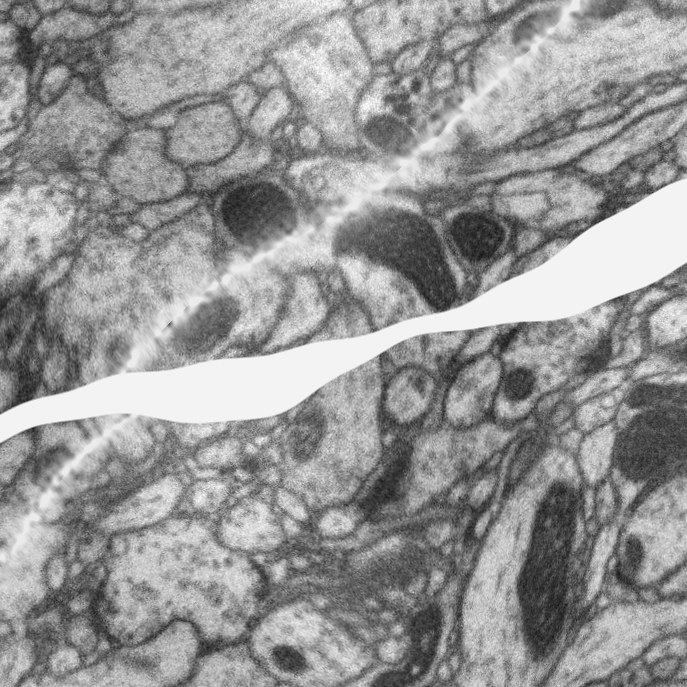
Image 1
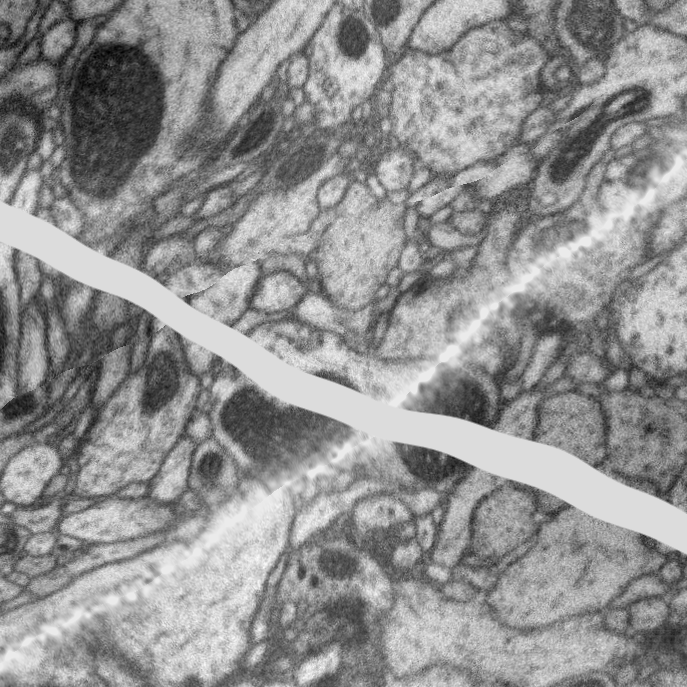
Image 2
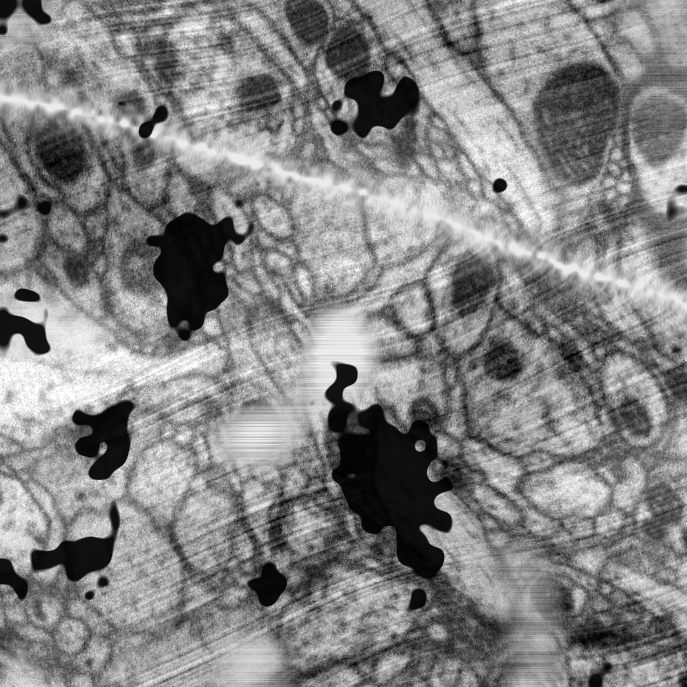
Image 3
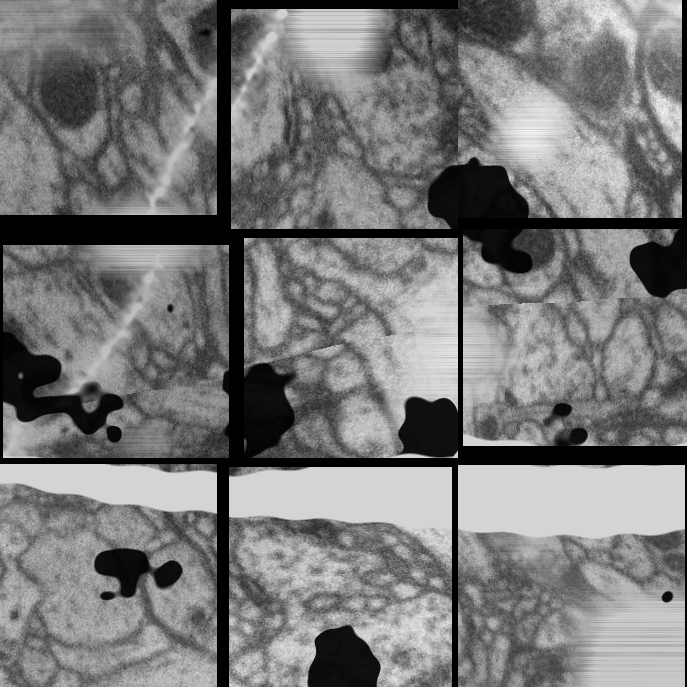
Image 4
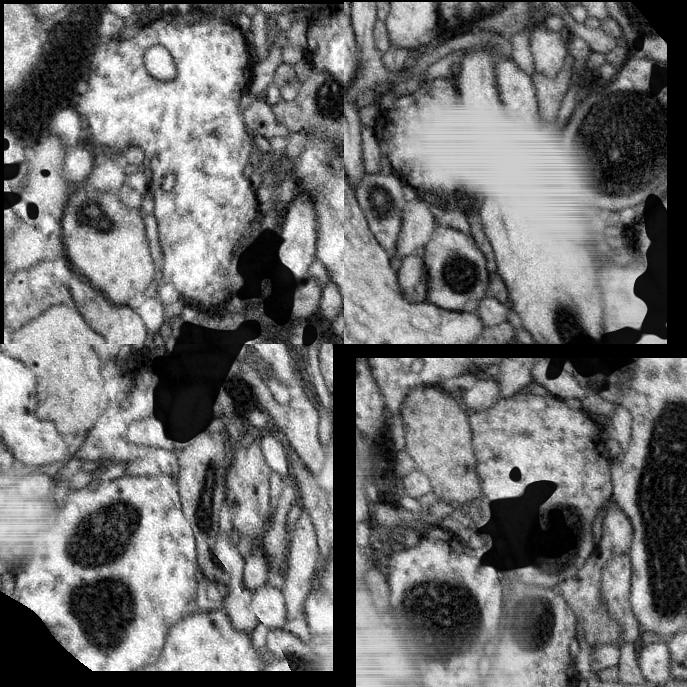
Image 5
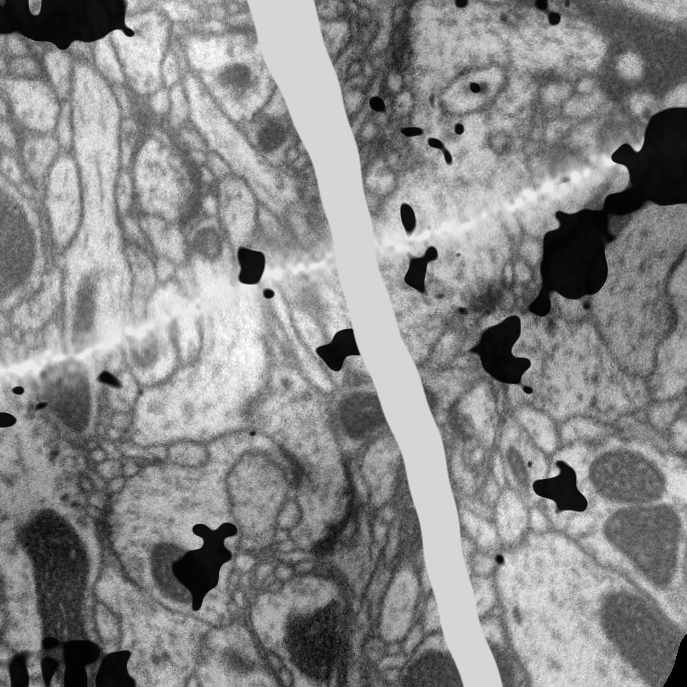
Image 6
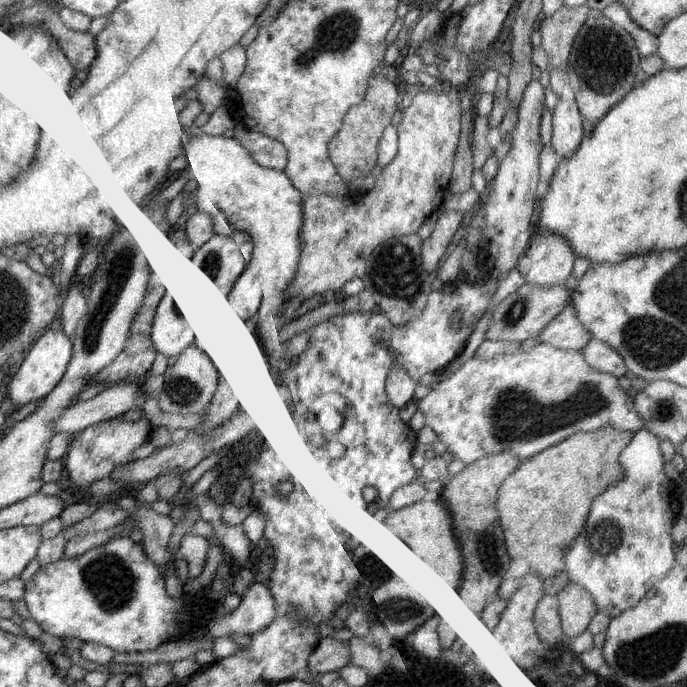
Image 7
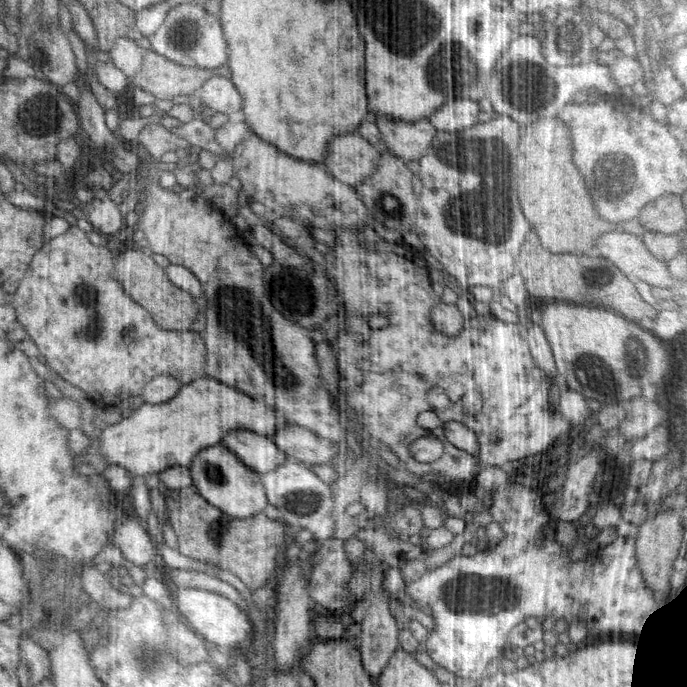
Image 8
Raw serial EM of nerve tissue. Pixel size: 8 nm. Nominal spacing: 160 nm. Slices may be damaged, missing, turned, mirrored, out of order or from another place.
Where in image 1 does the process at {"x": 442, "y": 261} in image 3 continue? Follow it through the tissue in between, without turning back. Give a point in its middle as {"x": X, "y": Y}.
{"x": 469, "y": 399}

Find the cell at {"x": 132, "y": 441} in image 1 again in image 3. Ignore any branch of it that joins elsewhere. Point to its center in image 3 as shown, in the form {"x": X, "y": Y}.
{"x": 73, "y": 40}

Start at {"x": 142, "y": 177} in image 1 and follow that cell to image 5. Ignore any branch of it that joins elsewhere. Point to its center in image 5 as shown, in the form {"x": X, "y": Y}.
{"x": 125, "y": 335}

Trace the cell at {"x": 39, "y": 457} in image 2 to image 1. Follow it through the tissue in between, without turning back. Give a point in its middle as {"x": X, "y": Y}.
{"x": 675, "y": 318}

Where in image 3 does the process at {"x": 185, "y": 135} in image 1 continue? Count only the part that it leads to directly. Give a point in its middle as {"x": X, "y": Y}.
{"x": 204, "y": 525}

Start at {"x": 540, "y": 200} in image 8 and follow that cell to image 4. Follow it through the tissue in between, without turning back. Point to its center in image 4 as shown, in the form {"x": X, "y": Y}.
{"x": 86, "y": 603}

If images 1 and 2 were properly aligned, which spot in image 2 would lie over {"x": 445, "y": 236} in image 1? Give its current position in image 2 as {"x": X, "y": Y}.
{"x": 250, "y": 455}

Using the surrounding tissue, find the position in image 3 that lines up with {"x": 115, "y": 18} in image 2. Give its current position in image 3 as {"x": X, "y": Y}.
{"x": 578, "y": 37}

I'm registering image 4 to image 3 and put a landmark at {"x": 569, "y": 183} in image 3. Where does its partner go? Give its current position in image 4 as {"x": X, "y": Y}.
{"x": 599, "y": 146}

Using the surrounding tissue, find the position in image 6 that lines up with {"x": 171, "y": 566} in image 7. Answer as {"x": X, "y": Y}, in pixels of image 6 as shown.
{"x": 274, "y": 112}

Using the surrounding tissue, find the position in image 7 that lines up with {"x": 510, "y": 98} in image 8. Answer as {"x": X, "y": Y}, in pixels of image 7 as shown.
{"x": 641, "y": 399}

